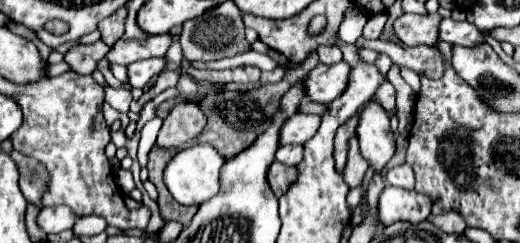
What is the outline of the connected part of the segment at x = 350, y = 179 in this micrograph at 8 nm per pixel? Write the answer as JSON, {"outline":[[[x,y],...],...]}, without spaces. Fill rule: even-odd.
{"outline":[[[352,138],[350,150],[348,150],[348,164],[344,168],[344,182],[350,188],[360,188],[366,170],[368,170],[368,162],[364,162],[364,158],[358,150],[358,138]]]}

